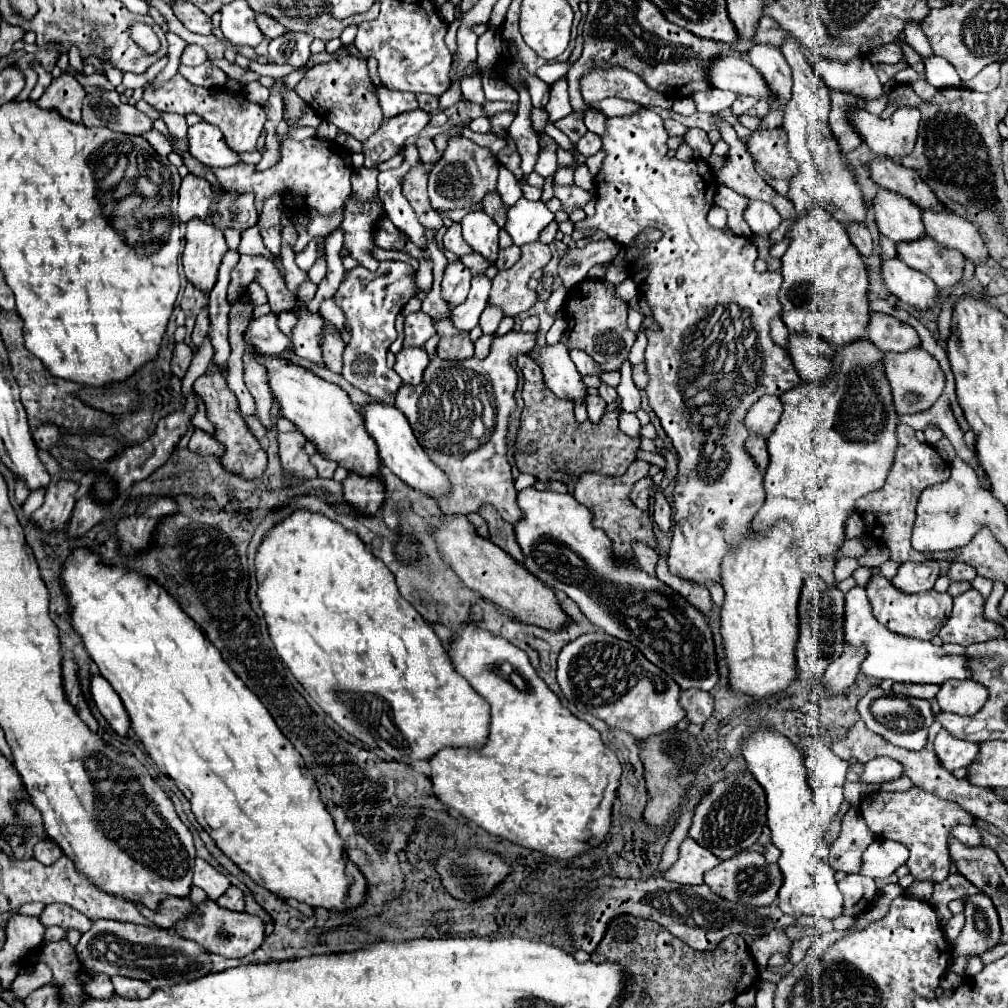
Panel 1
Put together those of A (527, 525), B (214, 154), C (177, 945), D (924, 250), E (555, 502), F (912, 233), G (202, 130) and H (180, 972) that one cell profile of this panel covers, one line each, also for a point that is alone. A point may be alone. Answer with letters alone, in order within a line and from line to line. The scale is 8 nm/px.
A E
B G
C H
D
F

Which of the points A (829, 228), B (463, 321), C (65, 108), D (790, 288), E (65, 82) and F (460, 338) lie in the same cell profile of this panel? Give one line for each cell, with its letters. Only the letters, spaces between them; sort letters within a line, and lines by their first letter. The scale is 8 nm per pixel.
A D
B
C E
F

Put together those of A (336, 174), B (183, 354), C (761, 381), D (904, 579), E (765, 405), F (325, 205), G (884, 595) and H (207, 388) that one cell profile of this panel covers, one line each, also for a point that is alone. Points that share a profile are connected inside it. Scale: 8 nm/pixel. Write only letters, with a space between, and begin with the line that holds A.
A F
B
C
D
E
G
H

